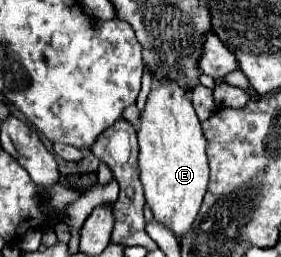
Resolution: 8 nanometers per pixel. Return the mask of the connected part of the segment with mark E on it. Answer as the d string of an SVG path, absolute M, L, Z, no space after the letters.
M161 79L161 85L155 85L151 89L147 103L141 111L141 127L137 131L137 137L139 137L139 171L141 171L139 177L145 189L145 201L151 207L153 217L171 227L181 237L185 231L189 231L199 213L209 179L207 139L203 139L201 123L197 119L191 99L187 97L187 91L183 91L183 87L171 83L169 79Z

